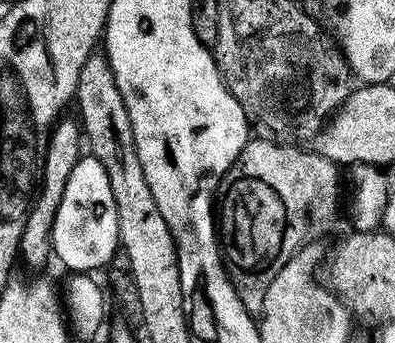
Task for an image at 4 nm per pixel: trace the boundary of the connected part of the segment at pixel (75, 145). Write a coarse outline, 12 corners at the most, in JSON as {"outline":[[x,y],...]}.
{"outline":[[79,122],[49,130],[40,188],[18,241],[32,269],[52,261],[56,211],[84,153]]}

